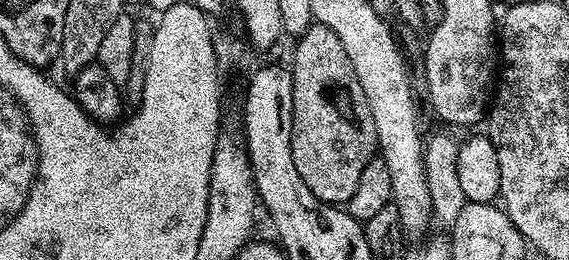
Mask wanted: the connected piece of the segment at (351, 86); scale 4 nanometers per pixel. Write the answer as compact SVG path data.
M314 22L306 31L297 35L294 46L294 63L289 63L288 69L292 76L292 160L296 163L296 172L300 172L304 184L308 184L308 189L312 196L316 196L321 202L331 204L344 204L356 192L356 184L360 180L360 175L364 172L364 167L368 165L368 160L376 156L378 149L378 137L376 136L376 120L372 120L372 108L368 108L368 99L364 97L364 88L360 88L360 80L356 80L356 68L352 68L352 60L348 60L348 52L344 52L344 44L324 24Z

